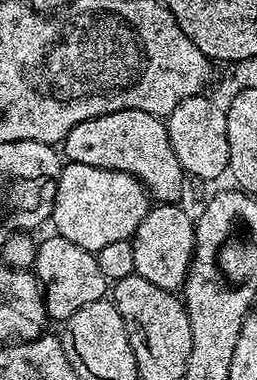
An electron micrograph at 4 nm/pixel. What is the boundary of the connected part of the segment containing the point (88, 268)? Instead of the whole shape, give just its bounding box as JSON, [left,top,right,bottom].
[33,236,109,323]

